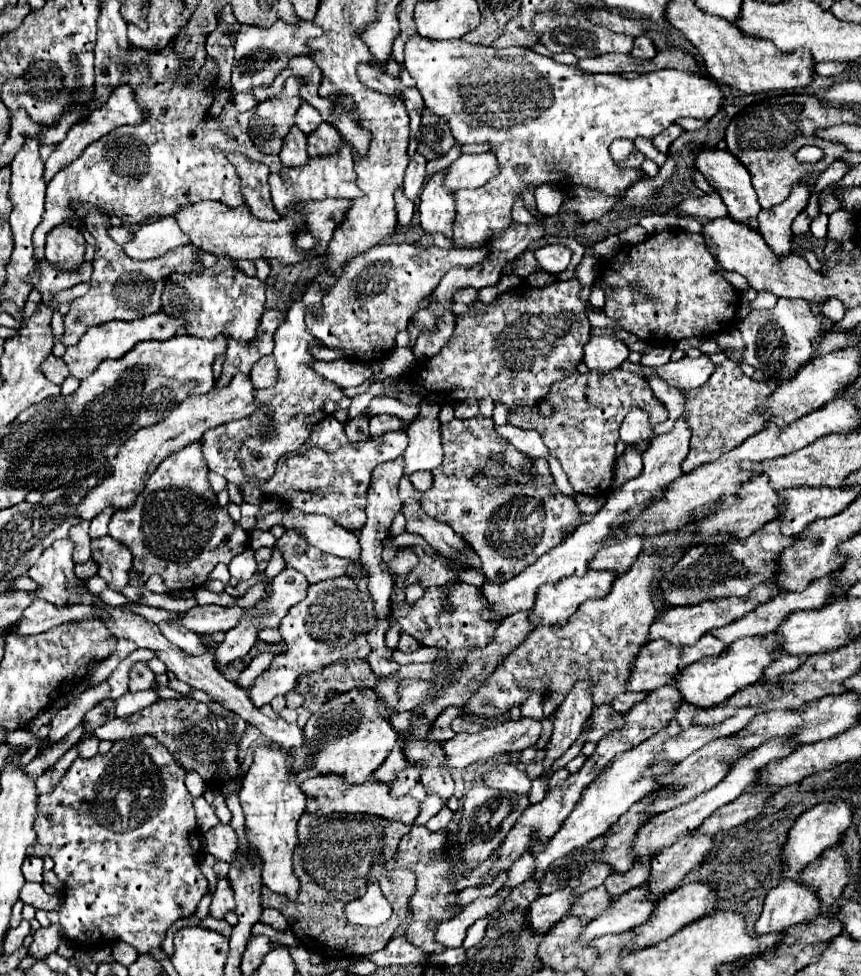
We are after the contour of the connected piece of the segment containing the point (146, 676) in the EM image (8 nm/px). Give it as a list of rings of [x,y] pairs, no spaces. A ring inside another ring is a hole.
[[[135,663],[129,673],[129,691],[141,691],[141,689],[151,689],[155,683],[155,673],[147,667],[147,663]]]

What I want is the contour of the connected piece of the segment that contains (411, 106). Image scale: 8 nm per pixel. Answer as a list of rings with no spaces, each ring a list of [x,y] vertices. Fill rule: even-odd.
[[[411,87],[411,89],[403,89],[403,103],[407,107],[407,111],[423,111],[423,97],[419,95],[419,89],[417,87]]]

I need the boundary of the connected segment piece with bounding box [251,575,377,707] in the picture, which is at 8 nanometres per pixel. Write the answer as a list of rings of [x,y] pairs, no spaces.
[[[357,575],[325,579],[311,585],[307,597],[291,607],[279,627],[287,643],[287,651],[277,655],[269,669],[253,681],[251,701],[257,707],[271,703],[275,695],[287,695],[297,685],[297,677],[305,673],[321,671],[341,659],[365,659],[371,653],[367,635],[375,627],[377,619],[373,615],[373,599],[369,591],[361,591],[357,583]]]

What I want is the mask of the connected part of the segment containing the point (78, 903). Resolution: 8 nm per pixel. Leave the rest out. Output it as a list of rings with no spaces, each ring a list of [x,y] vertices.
[[[139,735],[135,739],[125,739],[125,741],[115,741],[113,747],[109,749],[109,753],[97,755],[93,759],[83,759],[77,757],[73,761],[73,765],[69,767],[69,771],[63,775],[63,779],[57,783],[57,787],[47,793],[41,795],[41,813],[35,821],[35,831],[37,831],[37,841],[33,843],[33,847],[29,847],[29,853],[35,857],[51,857],[55,861],[55,873],[57,877],[63,881],[65,885],[65,895],[63,895],[63,907],[59,909],[59,917],[61,917],[61,927],[63,927],[63,935],[70,940],[76,947],[80,949],[98,948],[98,939],[94,939],[95,935],[101,936],[102,941],[115,940],[125,941],[131,947],[139,949],[141,953],[151,951],[151,949],[159,949],[165,941],[167,929],[185,917],[191,917],[197,909],[197,903],[201,901],[201,897],[207,893],[207,879],[199,869],[199,861],[197,855],[201,851],[201,837],[197,833],[197,823],[195,823],[195,811],[193,811],[193,797],[185,787],[185,767],[179,765],[175,761],[175,757],[167,751],[167,747],[163,747],[163,743],[159,743],[153,735]]]

